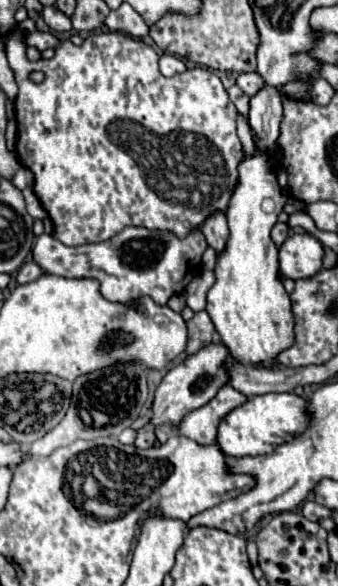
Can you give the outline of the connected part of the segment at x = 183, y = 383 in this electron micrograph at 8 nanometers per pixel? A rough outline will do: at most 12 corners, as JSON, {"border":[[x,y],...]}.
{"border":[[208,344],[160,382],[152,418],[134,446],[152,448],[154,430],[178,428],[226,384],[226,346]]}

